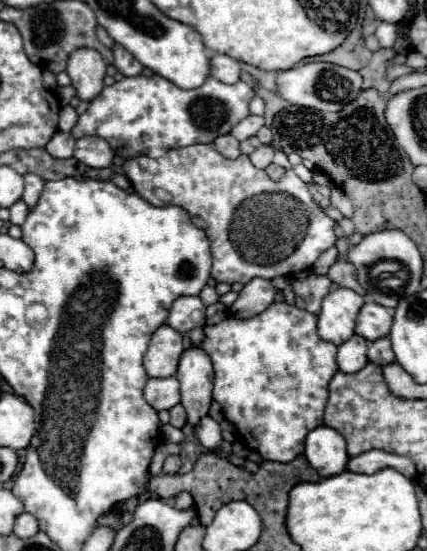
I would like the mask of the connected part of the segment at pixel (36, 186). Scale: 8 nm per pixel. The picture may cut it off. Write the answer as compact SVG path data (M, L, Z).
M31 173L23 175L23 179L25 179L25 193L23 193L23 201L25 201L25 203L27 203L27 207L31 209L31 207L35 207L35 205L37 205L39 197L41 197L41 191L43 191L43 187L45 187L45 181L43 181L43 179L39 179L39 175L31 175Z

